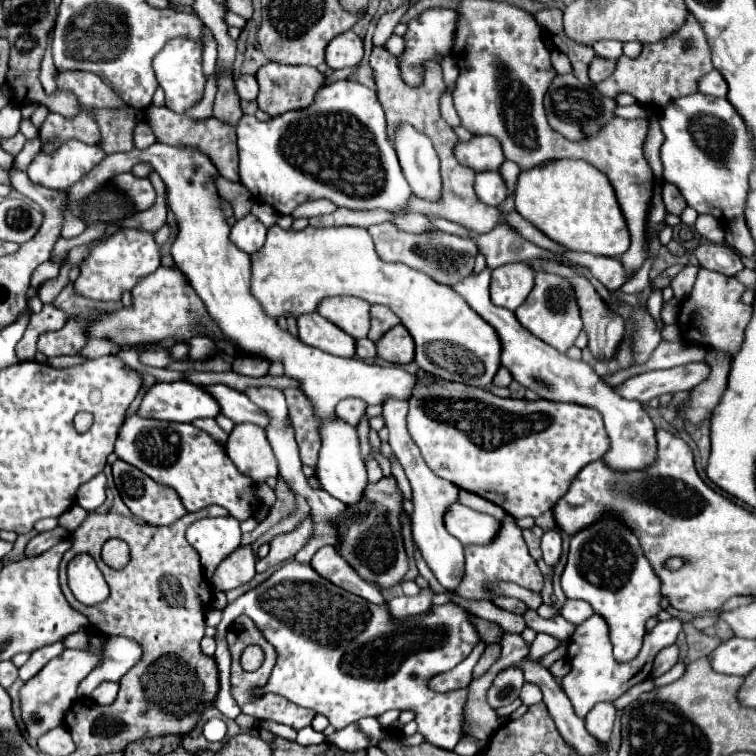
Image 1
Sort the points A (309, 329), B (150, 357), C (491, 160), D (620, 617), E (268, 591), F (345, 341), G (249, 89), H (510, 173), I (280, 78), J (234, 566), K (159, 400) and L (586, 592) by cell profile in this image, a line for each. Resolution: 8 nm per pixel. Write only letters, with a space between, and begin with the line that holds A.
A F
B
C
D L
E
G
H
I
J
K

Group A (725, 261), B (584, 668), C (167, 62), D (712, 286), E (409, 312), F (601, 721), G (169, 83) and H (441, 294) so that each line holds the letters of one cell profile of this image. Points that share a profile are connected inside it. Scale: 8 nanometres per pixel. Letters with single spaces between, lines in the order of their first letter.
A
B
C G
D
E H
F

